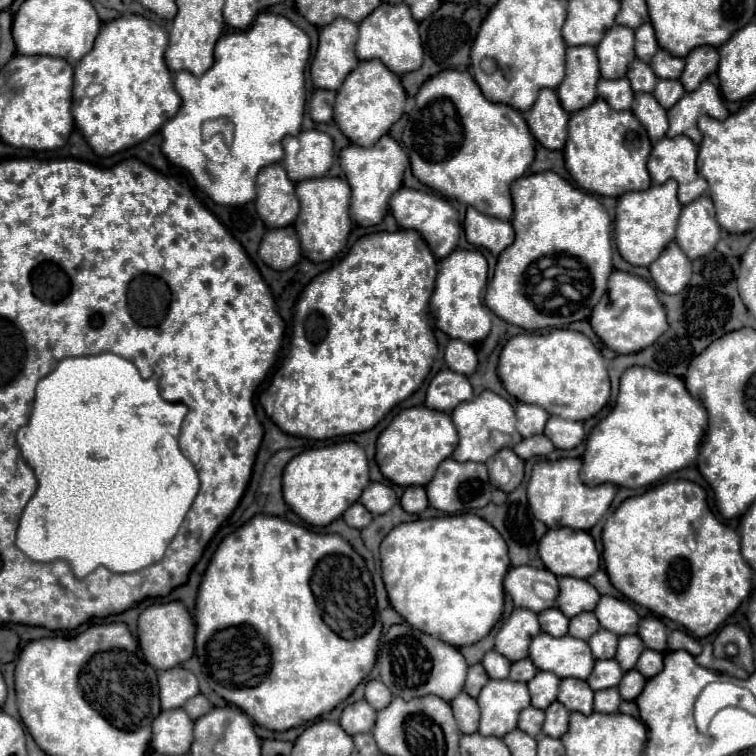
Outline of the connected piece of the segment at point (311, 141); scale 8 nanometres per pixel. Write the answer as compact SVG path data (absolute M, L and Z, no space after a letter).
M301 131L297 137L283 139L283 169L293 183L325 177L333 165L333 139L323 131Z

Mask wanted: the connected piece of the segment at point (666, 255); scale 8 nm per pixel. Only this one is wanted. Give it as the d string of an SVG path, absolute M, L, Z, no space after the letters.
M671 241L659 259L653 261L649 271L659 291L675 295L681 293L691 279L691 259L679 249L675 241Z

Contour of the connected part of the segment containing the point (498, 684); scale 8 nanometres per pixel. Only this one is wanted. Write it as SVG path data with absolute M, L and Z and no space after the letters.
M491 679L481 689L477 703L481 709L479 733L483 737L505 737L517 727L519 713L531 705L527 685L509 679Z

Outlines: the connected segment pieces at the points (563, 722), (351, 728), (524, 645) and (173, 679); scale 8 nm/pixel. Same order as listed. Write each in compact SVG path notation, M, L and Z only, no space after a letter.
M555 701L545 709L545 715L543 733L549 737L561 737L569 725L569 711L559 701Z
M357 701L351 703L343 709L339 725L349 733L349 735L357 735L357 733L369 733L375 725L375 709L371 709L371 705L367 705L367 701Z
M515 609L495 635L495 651L503 653L511 663L515 663L527 657L529 643L539 633L541 629L537 615L529 609Z
M175 667L159 673L159 689L161 689L159 697L163 709L179 709L183 707L185 701L199 695L197 677L183 667Z

